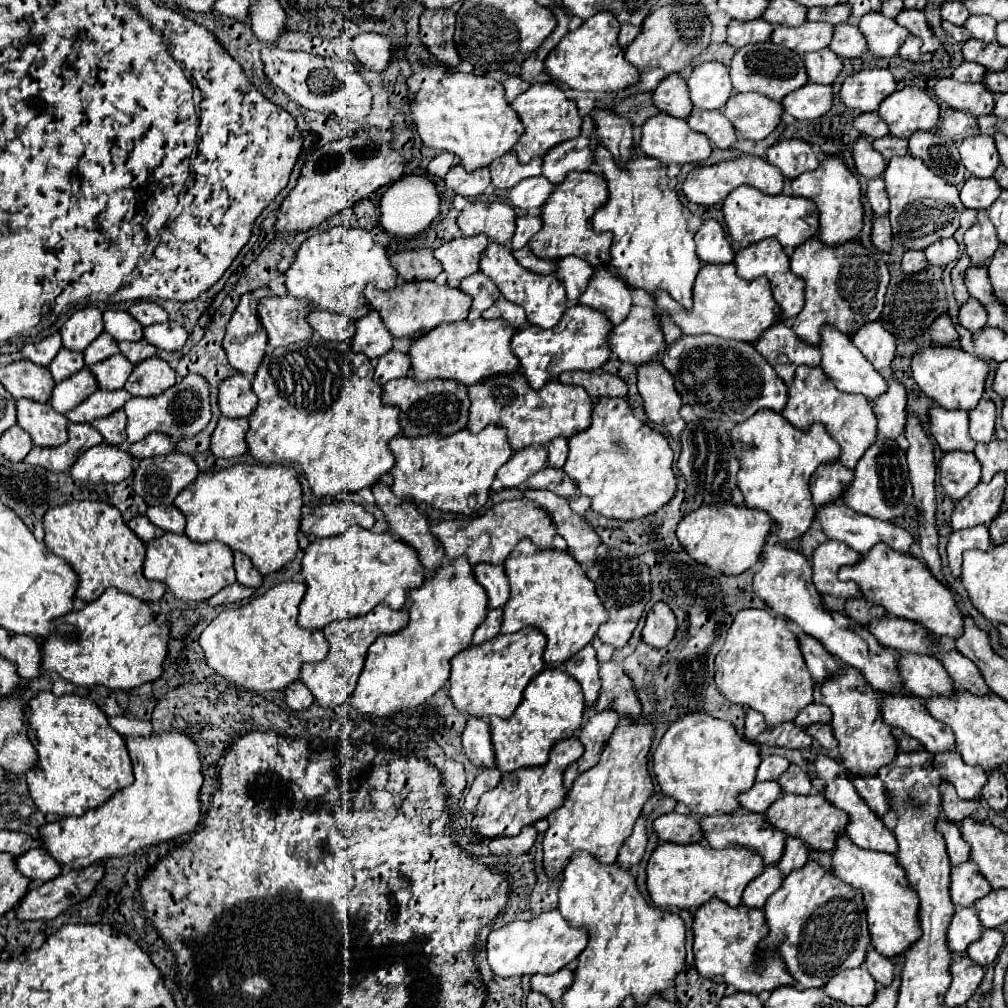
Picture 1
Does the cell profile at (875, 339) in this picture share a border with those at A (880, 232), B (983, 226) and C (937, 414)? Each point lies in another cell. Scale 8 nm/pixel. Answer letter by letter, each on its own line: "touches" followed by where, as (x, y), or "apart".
A: apart
B: apart
C: apart

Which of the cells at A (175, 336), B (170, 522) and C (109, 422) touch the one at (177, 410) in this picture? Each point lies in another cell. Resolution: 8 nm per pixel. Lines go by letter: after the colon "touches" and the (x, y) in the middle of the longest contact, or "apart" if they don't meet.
A: apart
B: apart
C: touches (125, 425)

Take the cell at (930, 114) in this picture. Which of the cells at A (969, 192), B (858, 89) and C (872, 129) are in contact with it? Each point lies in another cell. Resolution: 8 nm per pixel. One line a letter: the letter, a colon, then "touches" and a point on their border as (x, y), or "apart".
A: apart
B: touches (885, 98)
C: touches (884, 121)

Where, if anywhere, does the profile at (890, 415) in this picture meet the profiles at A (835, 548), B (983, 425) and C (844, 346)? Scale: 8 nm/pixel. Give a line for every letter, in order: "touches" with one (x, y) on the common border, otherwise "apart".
A: apart
B: apart
C: touches (883, 393)

